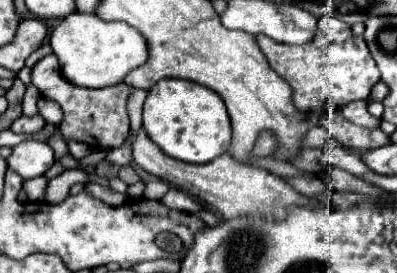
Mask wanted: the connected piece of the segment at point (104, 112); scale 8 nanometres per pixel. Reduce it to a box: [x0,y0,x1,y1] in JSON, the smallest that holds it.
[31,54,133,148]

